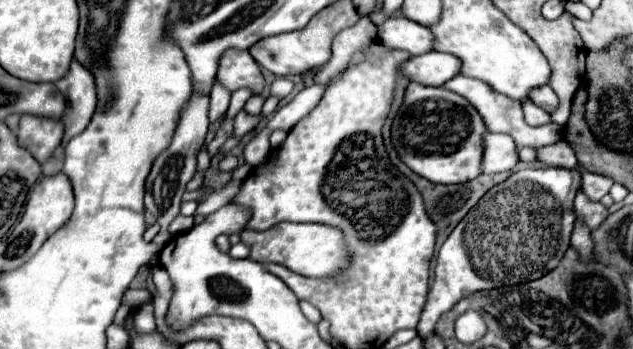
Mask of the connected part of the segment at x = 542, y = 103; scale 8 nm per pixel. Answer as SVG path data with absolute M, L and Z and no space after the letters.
M540 86L530 96L532 96L532 102L536 106L544 108L548 114L552 114L558 108L558 96L554 94L554 90L550 86Z

